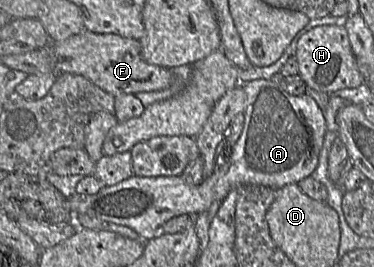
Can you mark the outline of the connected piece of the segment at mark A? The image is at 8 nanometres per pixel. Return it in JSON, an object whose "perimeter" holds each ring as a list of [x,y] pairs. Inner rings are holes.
{"perimeter":[[[267,79],[251,80],[243,87],[245,110],[242,133],[233,145],[228,161],[223,165],[216,164],[213,173],[204,178],[199,185],[187,184],[182,176],[141,177],[133,175],[118,184],[105,186],[96,194],[73,195],[68,199],[71,213],[85,214],[103,222],[127,226],[136,231],[142,239],[150,240],[161,233],[163,224],[171,218],[182,214],[198,215],[206,211],[213,202],[223,201],[231,190],[244,184],[279,189],[310,176],[318,165],[318,157],[327,131],[325,115],[316,101],[306,94],[290,95],[275,82]]]}

